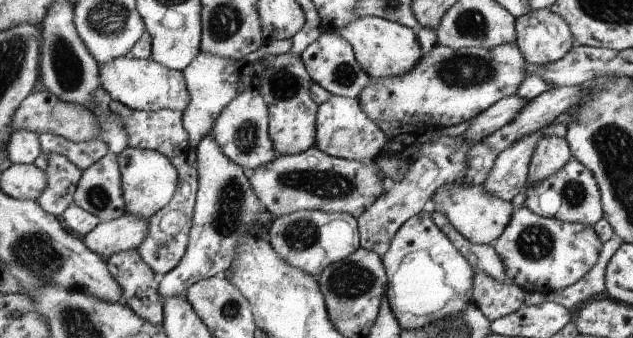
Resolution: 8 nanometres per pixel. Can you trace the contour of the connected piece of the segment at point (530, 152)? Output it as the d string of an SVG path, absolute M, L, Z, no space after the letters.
M555 123L509 146L497 158L493 171L484 183L485 189L502 200L512 202L527 185L539 141L553 136L566 138L568 133L568 127Z

